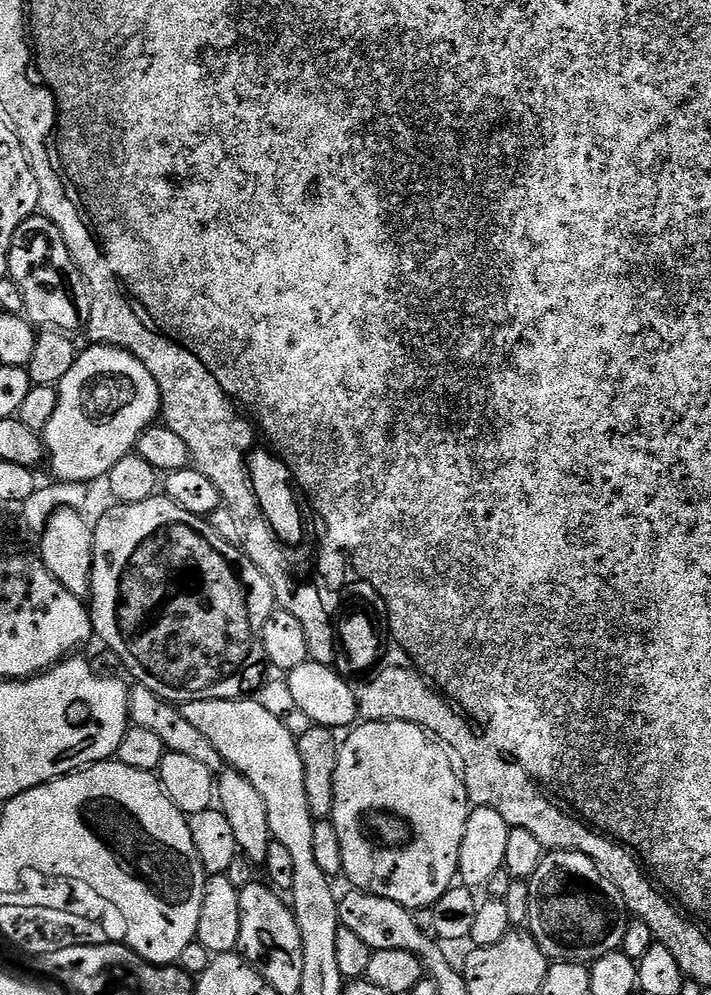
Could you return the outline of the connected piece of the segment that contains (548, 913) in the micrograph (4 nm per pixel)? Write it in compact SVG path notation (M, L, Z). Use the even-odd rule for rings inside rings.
M549 851L542 858L538 870L531 876L528 889L530 914L526 928L549 961L578 962L590 966L598 958L606 958L606 954L623 949L630 919L624 899L618 886L614 886L614 882L610 882L610 878L586 854Z

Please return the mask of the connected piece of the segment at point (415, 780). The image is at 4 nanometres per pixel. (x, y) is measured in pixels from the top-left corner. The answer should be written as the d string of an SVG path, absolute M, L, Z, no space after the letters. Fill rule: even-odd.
M369 719L355 725L343 737L338 754L338 766L334 770L334 810L331 814L332 825L338 830L338 842L342 842L342 866L343 875L353 889L378 898L390 898L390 902L398 902L403 908L415 910L418 908L431 908L453 887L460 867L460 847L462 846L462 834L466 830L466 822L470 811L468 791L464 785L463 775L458 771L453 757L446 751L443 743L437 742L425 729L411 724L409 720L382 720Z

